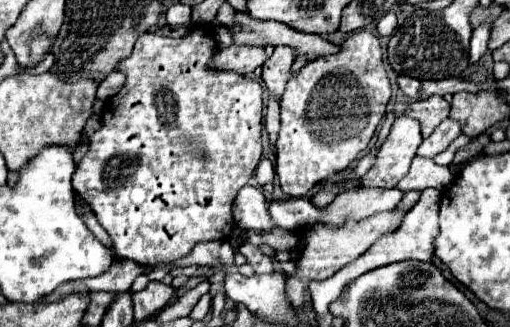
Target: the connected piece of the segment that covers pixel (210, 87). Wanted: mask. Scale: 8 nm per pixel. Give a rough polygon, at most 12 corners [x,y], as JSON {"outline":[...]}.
{"outline":[[153,31],[73,189],[143,267],[229,239],[261,83]]}

